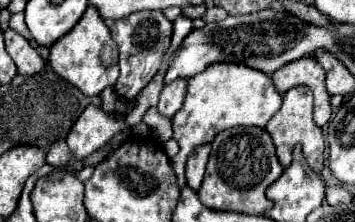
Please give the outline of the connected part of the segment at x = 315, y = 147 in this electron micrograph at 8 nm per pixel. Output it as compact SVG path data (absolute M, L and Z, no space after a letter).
M292 87L286 95L284 95L284 103L280 107L280 111L268 121L266 131L270 133L270 137L274 139L276 145L276 155L280 159L282 167L290 165L290 155L294 145L302 145L304 157L308 161L308 165L320 173L324 167L324 137L322 137L322 129L312 121L312 91L308 87Z

